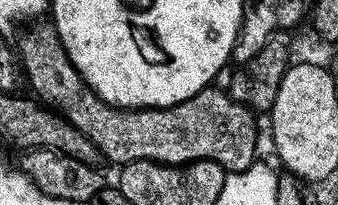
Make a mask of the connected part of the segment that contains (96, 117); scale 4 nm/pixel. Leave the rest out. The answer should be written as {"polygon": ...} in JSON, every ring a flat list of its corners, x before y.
{"polygon":[[35,21,26,28,27,32,19,39,17,55,21,60,22,70,25,72,25,83,36,91,34,94,46,104,49,104,59,114,63,115,73,124,97,149,102,153,104,160,109,164,132,163,133,161,153,161,154,163,170,163,182,165,195,163,199,159,212,159,221,165,228,173,244,171,256,162,255,146,259,143,259,131,255,128,256,116,245,105,233,101,226,90,218,91,218,86,204,87,193,97,175,103,171,107,114,107,106,103,92,87,88,87,79,76,79,70,69,61,65,49,55,32,54,22]]}

